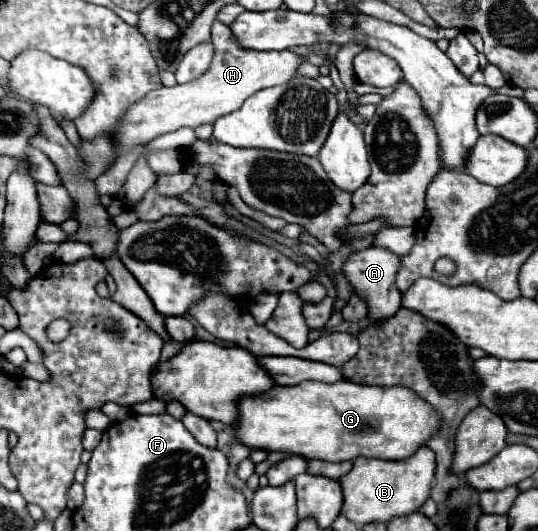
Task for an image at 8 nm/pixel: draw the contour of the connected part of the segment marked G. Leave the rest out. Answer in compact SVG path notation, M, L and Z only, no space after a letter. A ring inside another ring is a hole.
M339 381L337 385L293 385L293 387L273 387L269 393L241 399L239 403L239 423L237 439L249 447L261 447L267 451L289 451L303 457L323 459L323 461L353 461L355 457L375 457L375 459L407 459L419 447L441 431L443 419L427 401L423 401L415 391L393 385L357 385L351 381Z

